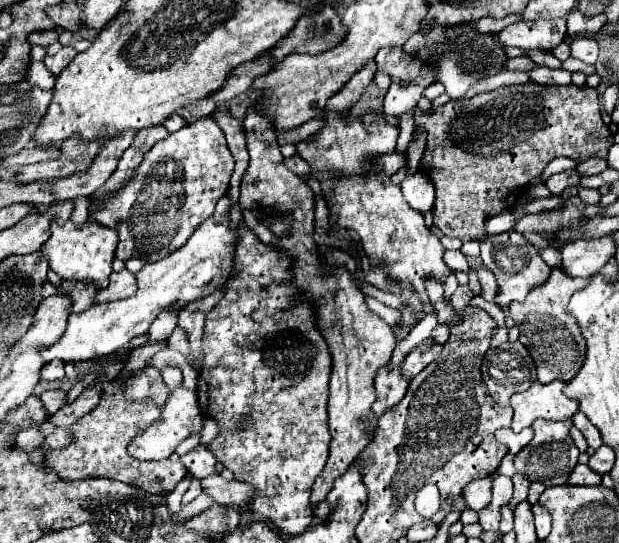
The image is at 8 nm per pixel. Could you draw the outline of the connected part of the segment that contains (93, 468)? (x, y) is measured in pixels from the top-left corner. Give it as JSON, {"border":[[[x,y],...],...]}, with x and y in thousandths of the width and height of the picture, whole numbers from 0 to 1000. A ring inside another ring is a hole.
{"border":[[[236,674],[220,692],[207,692],[191,700],[191,729],[178,729],[168,740],[168,711],[165,733],[158,748],[132,766],[126,777],[113,785],[116,818],[97,829],[81,829],[74,836],[74,855],[90,866],[100,884],[136,884],[136,880],[178,880],[194,884],[210,895],[229,899],[233,906],[252,910],[258,902],[281,902],[284,891],[300,877],[300,862],[294,851],[258,847],[258,851],[226,851],[207,836],[207,814],[242,785],[258,766],[265,737],[271,733],[271,711],[265,707],[258,681]],[[194,726],[200,737],[194,737]]]}

